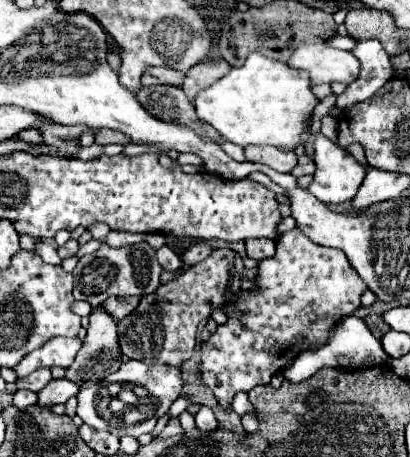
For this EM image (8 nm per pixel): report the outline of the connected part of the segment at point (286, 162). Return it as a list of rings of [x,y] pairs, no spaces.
[[[247,146],[245,158],[251,162],[267,164],[277,172],[291,172],[297,164],[297,156],[293,150],[279,150],[271,146]]]

